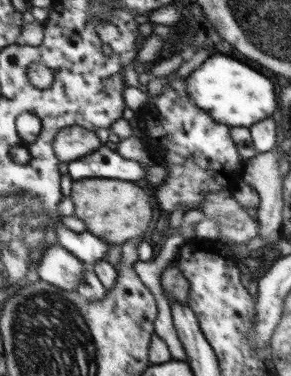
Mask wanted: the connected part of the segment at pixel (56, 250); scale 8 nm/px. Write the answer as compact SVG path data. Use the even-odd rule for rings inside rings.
M58 243L49 246L42 253L42 263L38 265L38 279L60 286L64 290L77 290L85 276L84 262Z

